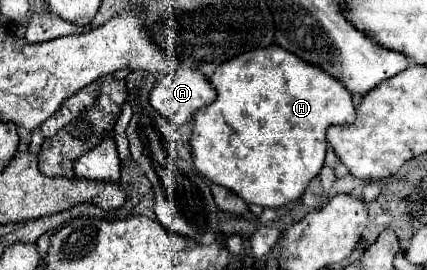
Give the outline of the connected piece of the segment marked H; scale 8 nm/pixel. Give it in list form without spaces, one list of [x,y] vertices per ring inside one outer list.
[[[280,45],[246,51],[222,63],[210,77],[218,97],[194,115],[192,157],[196,169],[212,183],[218,183],[248,203],[262,207],[282,207],[300,199],[308,183],[320,173],[326,157],[326,131],[330,125],[354,123],[356,109],[344,85],[324,69],[298,59]]]

